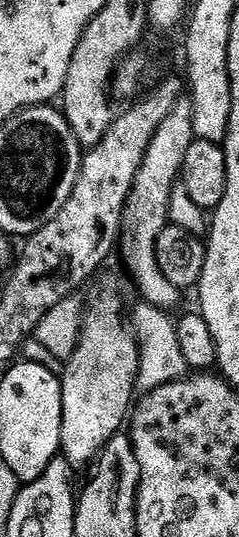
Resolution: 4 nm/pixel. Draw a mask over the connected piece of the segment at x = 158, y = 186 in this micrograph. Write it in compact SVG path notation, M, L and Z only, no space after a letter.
M184 98L176 104L173 114L161 122L157 134L153 134L153 142L149 142L149 150L139 167L131 197L127 199L125 209L125 240L127 236L127 268L139 287L139 292L146 303L155 308L172 310L179 304L181 290L169 282L167 275L161 270L157 258L153 255L153 238L157 238L169 226L169 202L172 190L181 180L183 159L189 146L196 140L193 113L190 99Z

